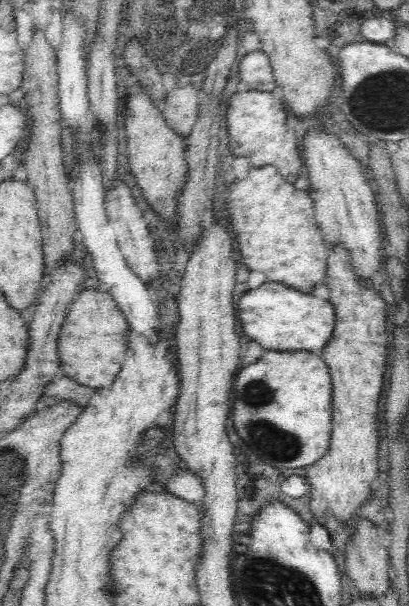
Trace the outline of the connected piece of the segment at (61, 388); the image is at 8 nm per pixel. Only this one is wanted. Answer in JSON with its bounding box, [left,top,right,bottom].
[40,375,93,407]

